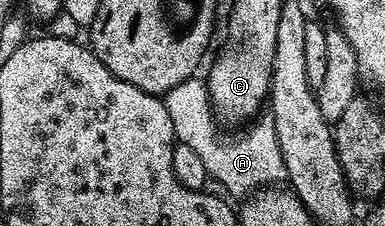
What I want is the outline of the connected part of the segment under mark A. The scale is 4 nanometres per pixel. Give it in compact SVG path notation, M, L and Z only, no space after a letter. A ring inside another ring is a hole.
M193 77L177 84L163 96L169 120L173 123L176 141L193 149L205 163L208 177L219 182L228 195L246 197L262 186L275 186L282 183L287 176L281 146L277 140L277 132L269 114L260 115L250 123L243 134L229 136L221 132L218 121L211 110L206 83L200 77Z

